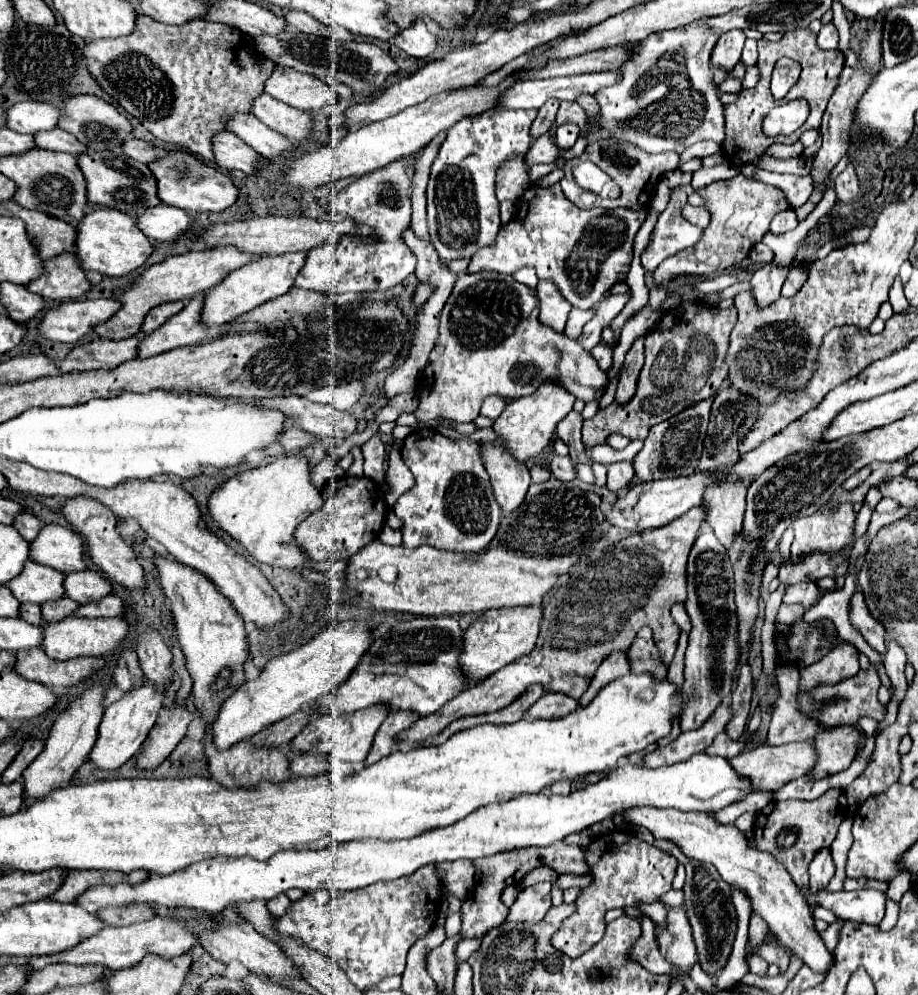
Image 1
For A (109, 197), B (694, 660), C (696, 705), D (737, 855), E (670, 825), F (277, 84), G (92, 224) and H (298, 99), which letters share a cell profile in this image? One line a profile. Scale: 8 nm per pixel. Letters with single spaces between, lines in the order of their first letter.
A
B C
D E
F H
G

